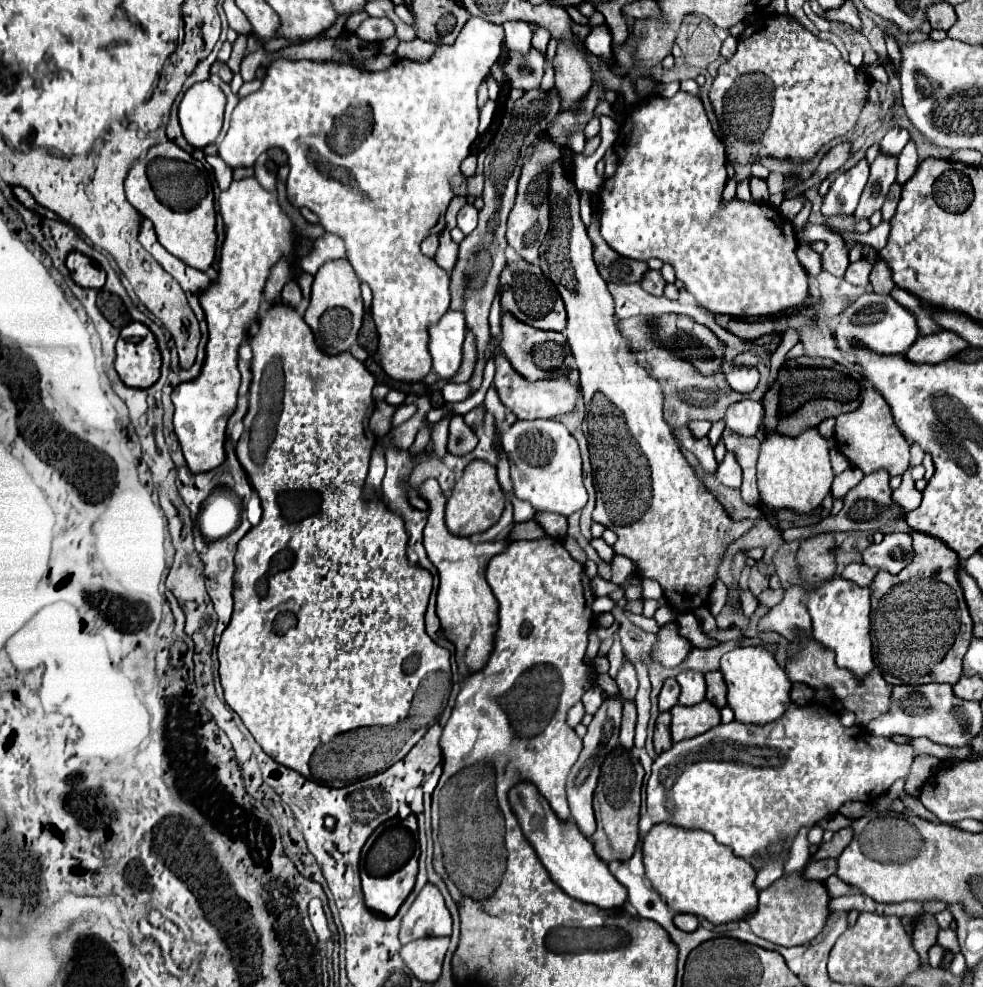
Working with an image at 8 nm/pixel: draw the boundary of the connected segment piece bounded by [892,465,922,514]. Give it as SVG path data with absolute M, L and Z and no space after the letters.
M912 466L902 474L902 484L898 490L892 492L892 500L898 502L898 506L904 510L904 514L908 514L910 510L914 510L920 500L922 500L922 494L914 488L914 480L911 477Z

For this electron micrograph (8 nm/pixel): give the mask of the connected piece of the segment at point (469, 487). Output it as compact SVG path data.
M474 460L466 466L462 478L454 484L452 496L446 502L446 524L452 534L472 536L494 526L504 510L504 492L496 480L496 468L484 460Z

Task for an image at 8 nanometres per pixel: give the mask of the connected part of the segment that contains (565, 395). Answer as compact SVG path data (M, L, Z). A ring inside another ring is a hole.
M502 354L496 356L496 376L494 376L494 386L498 390L498 396L506 408L510 408L520 420L534 420L534 418L556 418L566 412L572 412L578 402L578 388L558 376L558 378L544 378L538 382L526 382L516 370L512 370L510 362Z

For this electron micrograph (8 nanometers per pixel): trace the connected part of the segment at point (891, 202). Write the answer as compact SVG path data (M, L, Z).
M897 182L890 187L890 192L888 192L884 206L882 206L882 218L884 218L884 220L890 220L890 218L894 216L894 212L896 212L896 206L898 206L898 202L900 202L901 192L902 186Z

